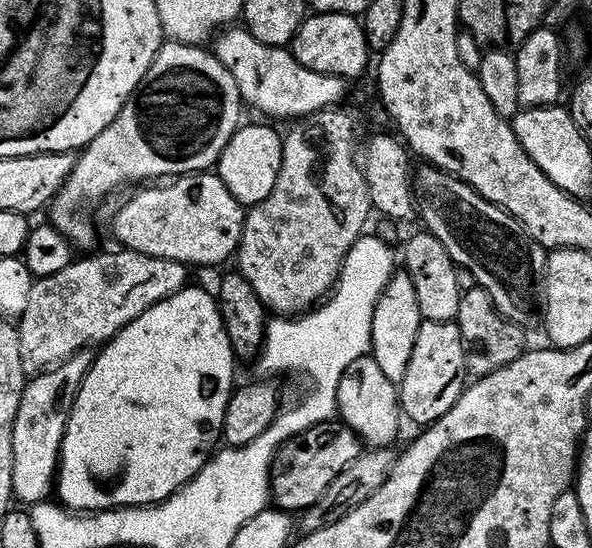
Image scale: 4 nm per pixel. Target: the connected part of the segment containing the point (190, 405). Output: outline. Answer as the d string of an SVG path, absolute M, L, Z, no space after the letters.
M186 287L164 297L159 303L147 307L131 323L127 323L115 336L100 346L94 356L93 365L87 371L83 383L79 387L79 395L73 404L71 415L67 419L67 427L61 444L61 460L55 478L55 493L60 504L74 511L96 511L98 509L116 509L126 505L155 505L166 501L176 490L188 485L193 476L205 466L214 452L213 444L221 437L223 415L227 411L227 403L235 388L233 381L233 348L227 339L227 331L223 327L223 319L219 315L216 296L205 289Z

